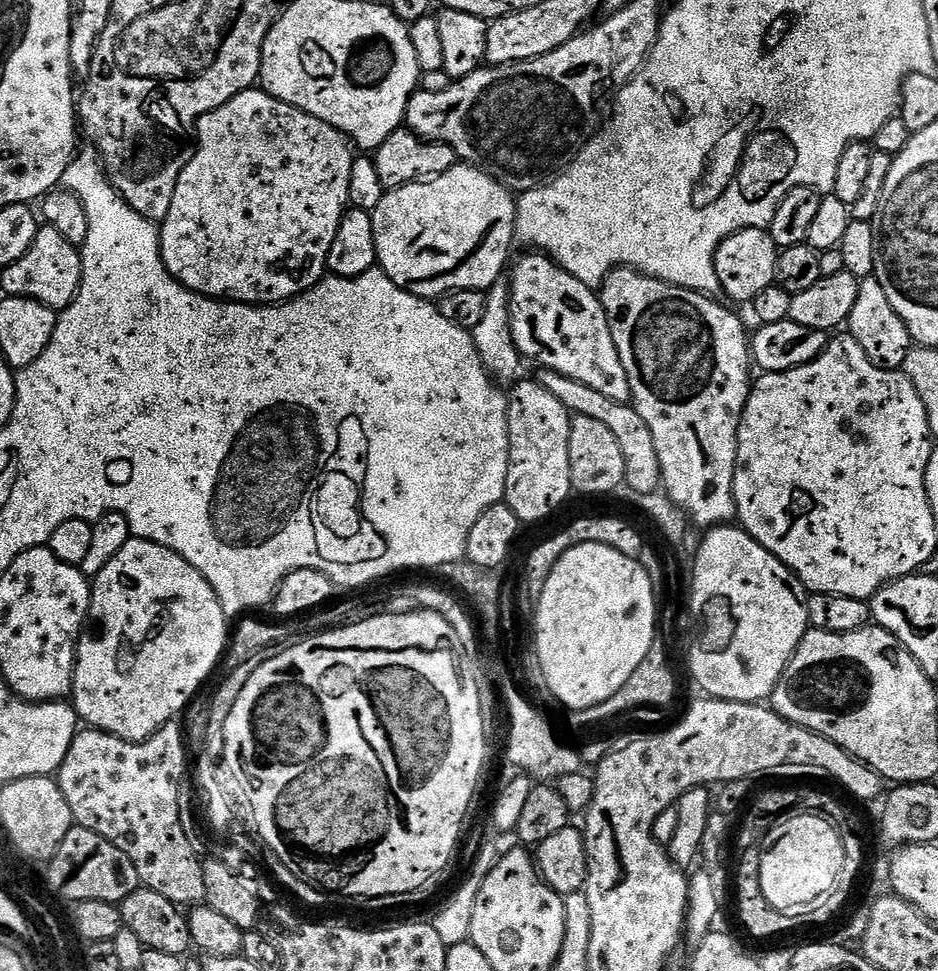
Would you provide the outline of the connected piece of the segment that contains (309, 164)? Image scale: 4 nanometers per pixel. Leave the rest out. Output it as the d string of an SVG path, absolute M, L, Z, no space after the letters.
M253 86L242 94L230 98L230 102L218 106L218 110L210 110L205 114L196 124L195 143L190 162L178 178L178 186L174 186L174 198L170 202L170 210L159 225L160 256L164 259L169 274L186 285L191 292L201 292L203 296L229 302L261 306L292 300L324 279L334 234L338 234L340 220L349 207L350 170L354 159L354 145L350 137L339 132L334 126L322 122L322 118L314 118L314 114L306 114L306 110L298 110L274 98L269 92Z

